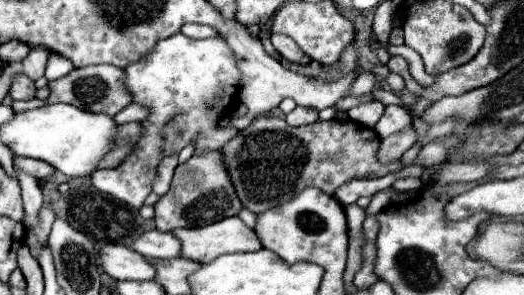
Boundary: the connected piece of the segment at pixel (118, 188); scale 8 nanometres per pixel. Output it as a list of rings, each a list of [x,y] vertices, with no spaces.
[[[174,34],[160,40],[160,44],[156,44],[156,48],[142,60],[126,66],[124,84],[132,92],[134,102],[150,108],[148,120],[142,122],[146,134],[136,152],[132,152],[118,168],[96,170],[92,174],[92,186],[140,208],[152,192],[150,182],[154,180],[156,166],[164,156],[180,152],[196,136],[194,154],[218,150],[235,137],[236,130],[216,128],[216,120],[232,108],[232,98],[236,98],[240,88],[240,70],[236,66],[236,56],[224,38],[194,40],[184,34]]]

